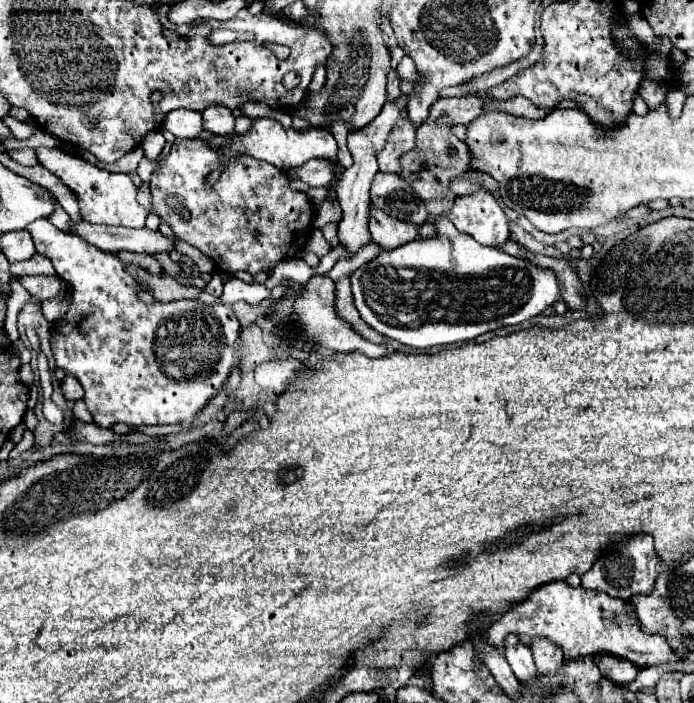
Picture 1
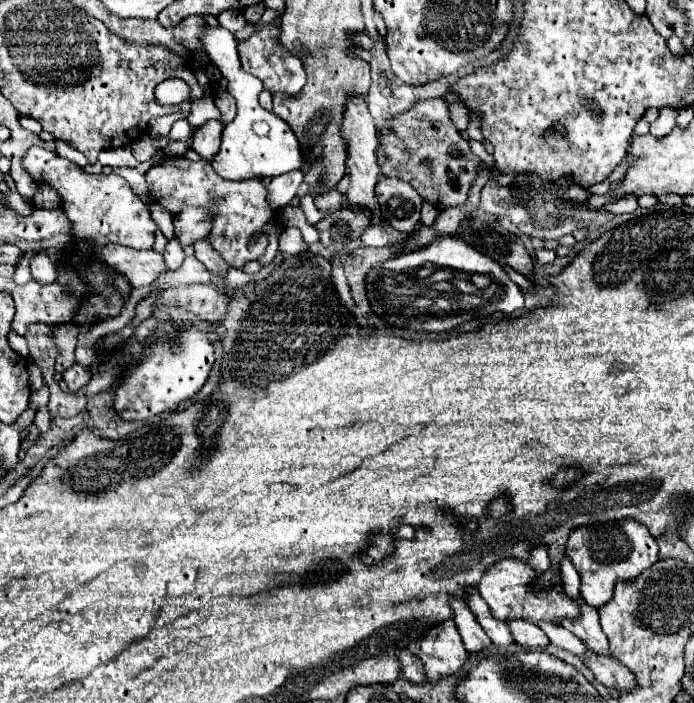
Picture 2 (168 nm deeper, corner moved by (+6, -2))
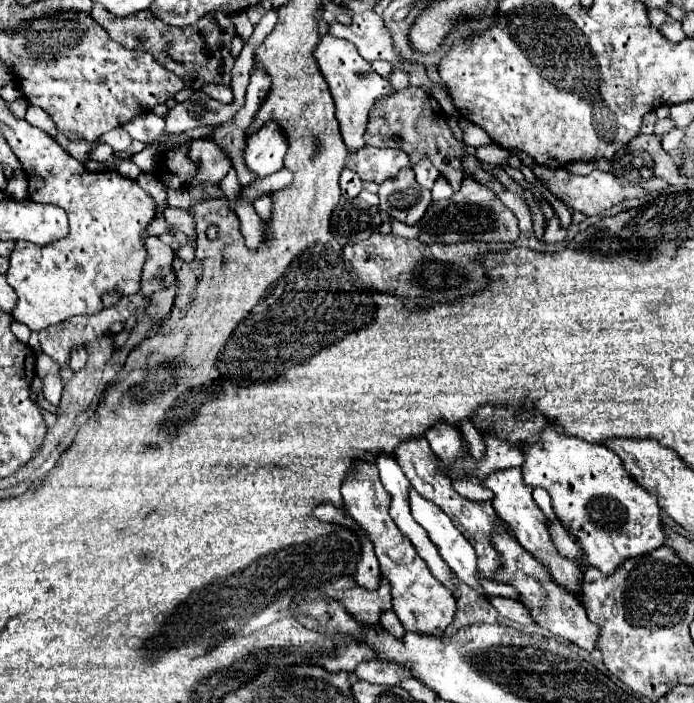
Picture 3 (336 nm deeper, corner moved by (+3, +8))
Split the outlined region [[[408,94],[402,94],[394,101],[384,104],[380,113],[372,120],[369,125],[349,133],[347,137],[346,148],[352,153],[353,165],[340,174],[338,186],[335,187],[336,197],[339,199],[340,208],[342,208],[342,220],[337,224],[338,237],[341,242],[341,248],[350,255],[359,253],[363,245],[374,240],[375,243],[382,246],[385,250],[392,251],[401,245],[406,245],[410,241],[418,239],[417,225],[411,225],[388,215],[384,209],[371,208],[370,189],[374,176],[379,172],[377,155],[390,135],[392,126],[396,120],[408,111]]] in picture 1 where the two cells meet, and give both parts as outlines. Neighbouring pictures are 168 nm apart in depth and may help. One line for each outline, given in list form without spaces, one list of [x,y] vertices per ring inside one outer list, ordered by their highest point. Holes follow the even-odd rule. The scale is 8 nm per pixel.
[[[402,94],[394,101],[384,104],[380,113],[372,120],[369,125],[349,133],[347,137],[346,148],[352,153],[353,165],[340,174],[338,186],[335,187],[336,197],[339,199],[340,208],[342,208],[342,220],[337,224],[338,237],[341,242],[341,248],[350,255],[359,253],[363,245],[371,242],[371,233],[369,231],[369,213],[371,210],[370,189],[374,176],[379,172],[377,155],[390,135],[392,126],[396,120],[408,111],[408,94]]]
[[[379,208],[370,210],[369,231],[371,240],[388,251],[418,239],[417,225],[388,215],[384,209]]]

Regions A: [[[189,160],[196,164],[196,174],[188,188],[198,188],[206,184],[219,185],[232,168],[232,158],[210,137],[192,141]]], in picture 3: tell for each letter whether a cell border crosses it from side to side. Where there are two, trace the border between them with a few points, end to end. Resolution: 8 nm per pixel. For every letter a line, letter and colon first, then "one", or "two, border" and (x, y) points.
A: one

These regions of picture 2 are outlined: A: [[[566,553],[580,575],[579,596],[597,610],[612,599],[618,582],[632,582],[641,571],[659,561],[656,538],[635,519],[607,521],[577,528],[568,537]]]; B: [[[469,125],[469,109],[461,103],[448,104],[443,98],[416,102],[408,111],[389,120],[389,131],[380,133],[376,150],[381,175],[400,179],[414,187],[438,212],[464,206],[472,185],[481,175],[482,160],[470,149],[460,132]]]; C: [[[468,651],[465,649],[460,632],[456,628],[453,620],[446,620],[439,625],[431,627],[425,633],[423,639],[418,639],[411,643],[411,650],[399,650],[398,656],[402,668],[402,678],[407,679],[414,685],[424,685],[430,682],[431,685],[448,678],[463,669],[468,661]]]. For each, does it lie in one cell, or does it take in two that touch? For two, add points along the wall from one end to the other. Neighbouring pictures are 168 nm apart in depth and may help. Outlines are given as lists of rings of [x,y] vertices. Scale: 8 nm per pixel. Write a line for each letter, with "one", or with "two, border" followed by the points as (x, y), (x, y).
A: one
B: two, border (449, 104), (451, 121), (459, 132)
C: two, border (409, 651), (421, 661), (427, 681)

